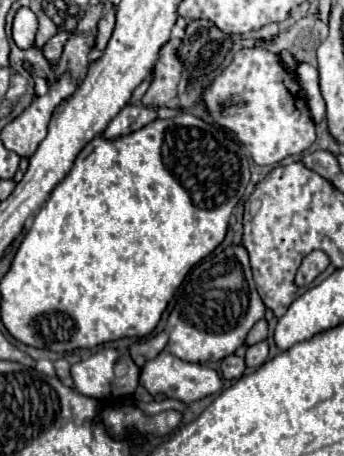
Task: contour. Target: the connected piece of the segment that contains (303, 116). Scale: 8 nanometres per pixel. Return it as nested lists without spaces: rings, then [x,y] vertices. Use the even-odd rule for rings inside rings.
[[[242,48],[210,86],[202,92],[206,112],[237,138],[242,154],[260,166],[276,166],[286,156],[308,150],[314,140],[314,120],[306,108],[304,92],[294,72],[288,72],[278,54],[266,48]]]

